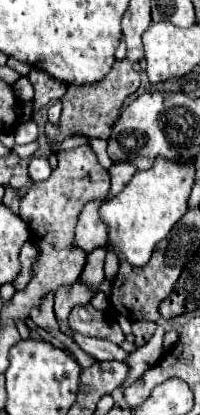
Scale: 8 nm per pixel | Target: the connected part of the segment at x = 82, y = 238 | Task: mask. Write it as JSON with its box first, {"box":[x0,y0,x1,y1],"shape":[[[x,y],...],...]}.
{"box":[75,200,107,252],"shape":[[[99,200],[89,202],[79,216],[75,242],[79,242],[79,246],[85,252],[91,252],[107,242],[107,226],[99,218],[99,206],[101,206]]]}

